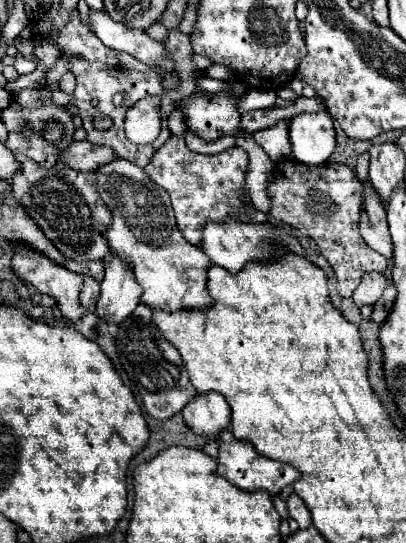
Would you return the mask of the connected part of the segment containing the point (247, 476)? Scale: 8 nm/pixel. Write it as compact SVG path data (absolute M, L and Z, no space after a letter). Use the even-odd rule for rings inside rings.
M230 430L220 432L218 446L220 446L220 454L218 454L218 470L216 470L216 474L224 476L228 482L232 482L240 490L246 490L246 492L266 490L272 496L276 496L278 492L282 492L282 488L286 488L292 482L296 482L296 480L302 478L302 472L300 470L296 470L290 464L276 462L276 460L268 460L268 458L260 456L258 452L254 452L254 448L248 442L236 440Z

